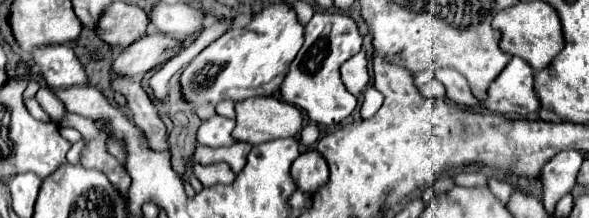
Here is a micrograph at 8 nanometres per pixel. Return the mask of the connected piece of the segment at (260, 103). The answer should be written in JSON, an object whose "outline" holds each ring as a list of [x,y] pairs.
{"outline":[[[252,97],[236,105],[234,139],[260,145],[272,139],[294,137],[302,129],[302,113],[276,97]]]}

